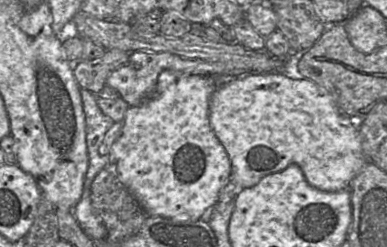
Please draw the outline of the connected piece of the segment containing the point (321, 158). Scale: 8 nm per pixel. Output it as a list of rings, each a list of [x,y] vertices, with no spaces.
[[[280,71],[250,73],[217,87],[210,99],[209,121],[230,159],[230,180],[239,188],[252,187],[263,177],[297,164],[312,187],[337,192],[349,188],[353,178],[369,162],[362,151],[358,122],[345,115],[334,98],[313,81],[293,79]]]

